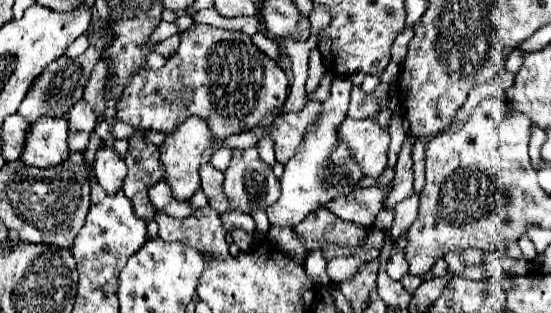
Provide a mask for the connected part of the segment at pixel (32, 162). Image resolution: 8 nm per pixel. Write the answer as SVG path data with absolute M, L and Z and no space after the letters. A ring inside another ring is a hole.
M40 118L30 124L28 138L20 160L28 166L50 168L68 156L68 120L66 118Z

